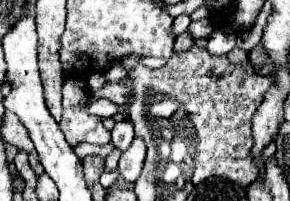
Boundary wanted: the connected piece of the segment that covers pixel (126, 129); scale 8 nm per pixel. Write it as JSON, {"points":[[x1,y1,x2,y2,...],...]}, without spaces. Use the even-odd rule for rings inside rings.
{"points":[[130,120,116,122,116,126,112,128,112,144,118,150,124,152,132,144,132,138,134,138,134,126,132,126,132,122]]}

